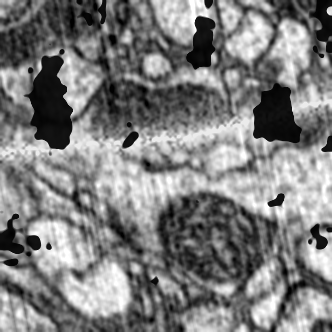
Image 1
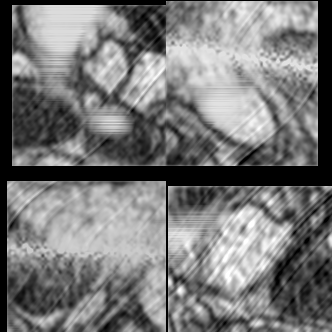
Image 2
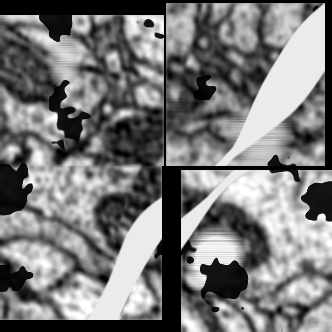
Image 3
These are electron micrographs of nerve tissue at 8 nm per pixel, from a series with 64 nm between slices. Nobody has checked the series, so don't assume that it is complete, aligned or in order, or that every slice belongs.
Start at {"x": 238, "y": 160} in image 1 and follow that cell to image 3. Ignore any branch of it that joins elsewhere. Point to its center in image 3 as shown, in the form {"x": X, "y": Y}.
{"x": 225, "y": 128}

